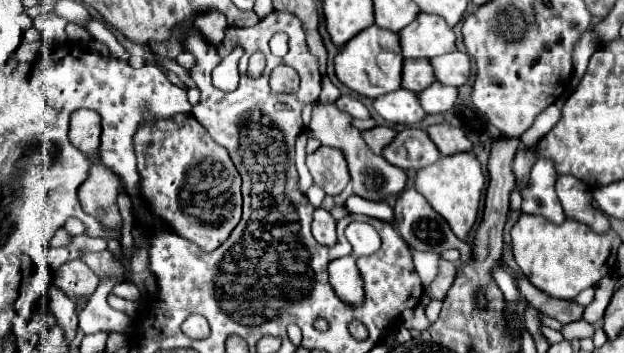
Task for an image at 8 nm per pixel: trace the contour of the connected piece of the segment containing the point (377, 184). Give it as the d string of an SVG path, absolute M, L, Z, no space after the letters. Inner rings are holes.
M315 103L313 117L311 117L311 123L307 127L307 135L319 139L321 145L337 147L345 153L347 163L349 163L349 171L351 171L351 185L359 197L383 201L387 195L401 193L405 189L405 181L407 181L405 171L387 163L381 155L371 153L371 149L367 149L367 143L361 137L361 131L355 129L351 121L353 121L353 117L349 113L343 113L341 109L337 109L335 103L325 103L325 105Z

